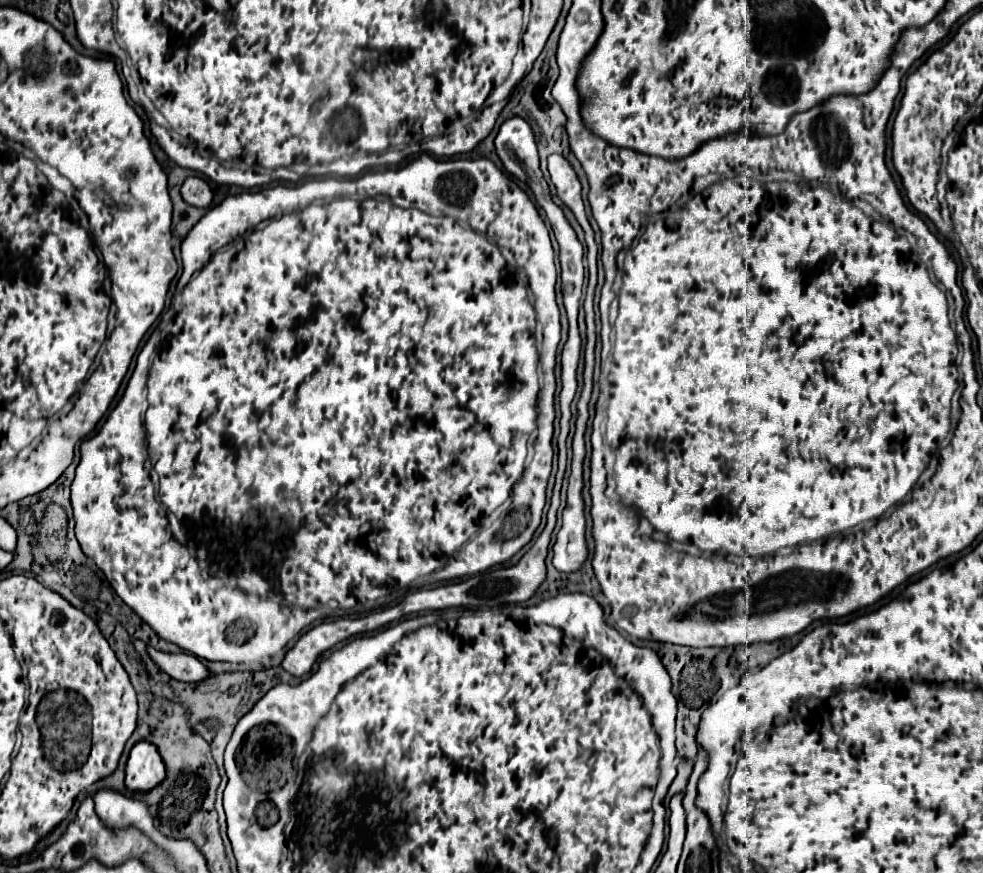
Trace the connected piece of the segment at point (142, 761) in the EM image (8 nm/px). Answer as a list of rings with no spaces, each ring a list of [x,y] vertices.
[[[138,742],[130,750],[130,758],[126,764],[126,788],[134,792],[150,792],[158,782],[166,778],[164,762],[150,742]]]

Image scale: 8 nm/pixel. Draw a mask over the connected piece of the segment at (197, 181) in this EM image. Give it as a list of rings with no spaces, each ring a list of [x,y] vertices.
[[[198,176],[186,178],[180,188],[180,194],[182,194],[184,202],[188,202],[190,206],[196,206],[196,208],[206,208],[212,202],[210,186]]]

